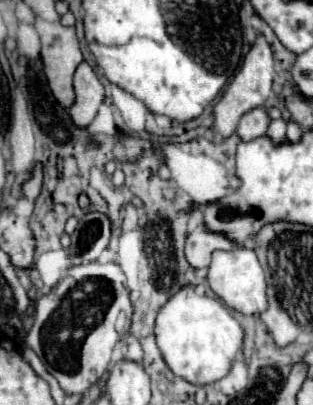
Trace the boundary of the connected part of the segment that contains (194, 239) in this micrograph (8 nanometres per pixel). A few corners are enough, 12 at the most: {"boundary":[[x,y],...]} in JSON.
{"boundary":[[200,224],[186,238],[186,258],[206,268],[214,250],[234,250],[226,234]]}

